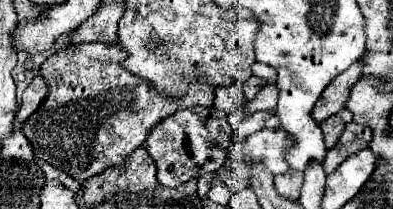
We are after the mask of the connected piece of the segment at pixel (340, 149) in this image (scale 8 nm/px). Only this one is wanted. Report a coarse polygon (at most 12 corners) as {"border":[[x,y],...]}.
{"border":[[348,123],[328,151],[324,171],[330,175],[348,155],[366,149],[372,129]]}

